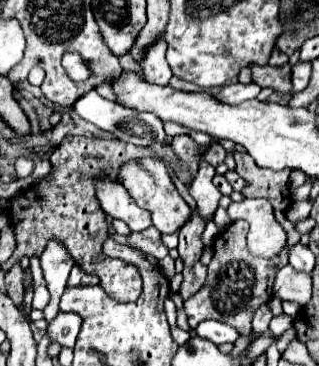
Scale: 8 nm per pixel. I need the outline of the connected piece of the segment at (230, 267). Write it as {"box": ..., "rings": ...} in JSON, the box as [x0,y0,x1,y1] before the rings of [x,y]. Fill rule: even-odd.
{"box":[185,223,287,335],"rings":[[[233,223],[215,241],[213,259],[209,263],[209,273],[203,289],[197,291],[189,301],[185,301],[185,313],[189,317],[191,329],[195,329],[205,319],[215,319],[235,327],[241,335],[251,333],[251,317],[257,307],[267,303],[273,293],[273,277],[277,269],[287,265],[287,245],[273,259],[257,259],[247,249],[247,223]]]}

